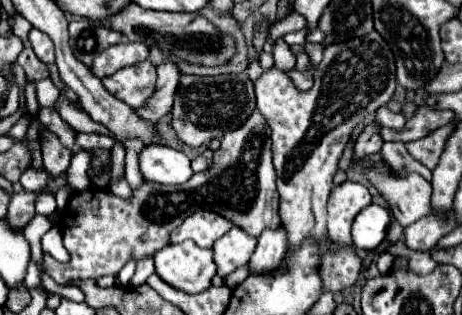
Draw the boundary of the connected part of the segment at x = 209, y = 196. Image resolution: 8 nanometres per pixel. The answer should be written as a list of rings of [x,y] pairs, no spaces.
[[[255,111],[239,129],[227,131],[221,147],[213,155],[211,167],[201,173],[193,173],[193,177],[183,185],[143,183],[133,191],[131,201],[123,201],[107,189],[97,187],[75,193],[61,211],[59,223],[63,245],[71,253],[71,261],[63,265],[53,257],[43,255],[45,269],[59,285],[77,281],[79,277],[99,279],[103,275],[115,275],[129,257],[139,259],[165,247],[171,231],[201,207],[211,207],[211,211],[219,213],[255,239],[265,229],[281,227],[277,213],[279,195],[275,193],[275,169],[271,165],[271,129],[259,111]]]

